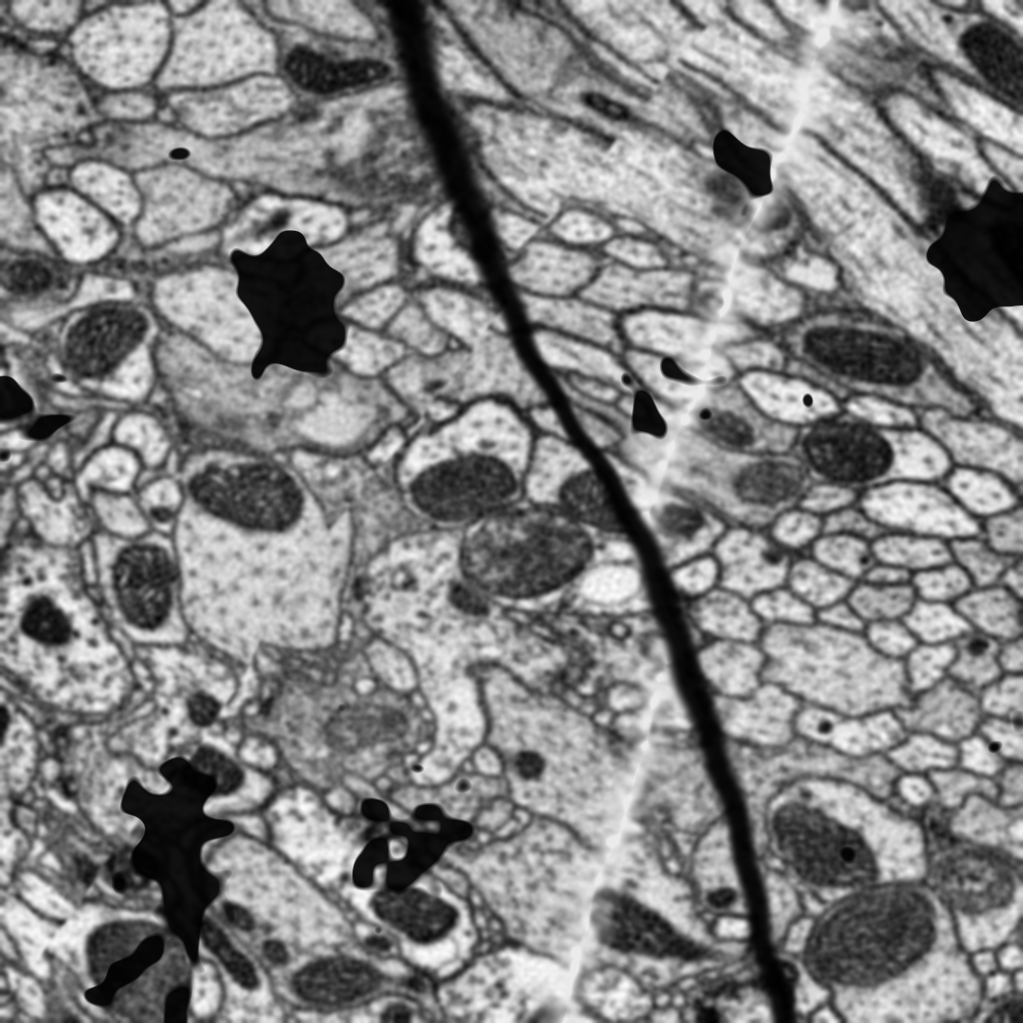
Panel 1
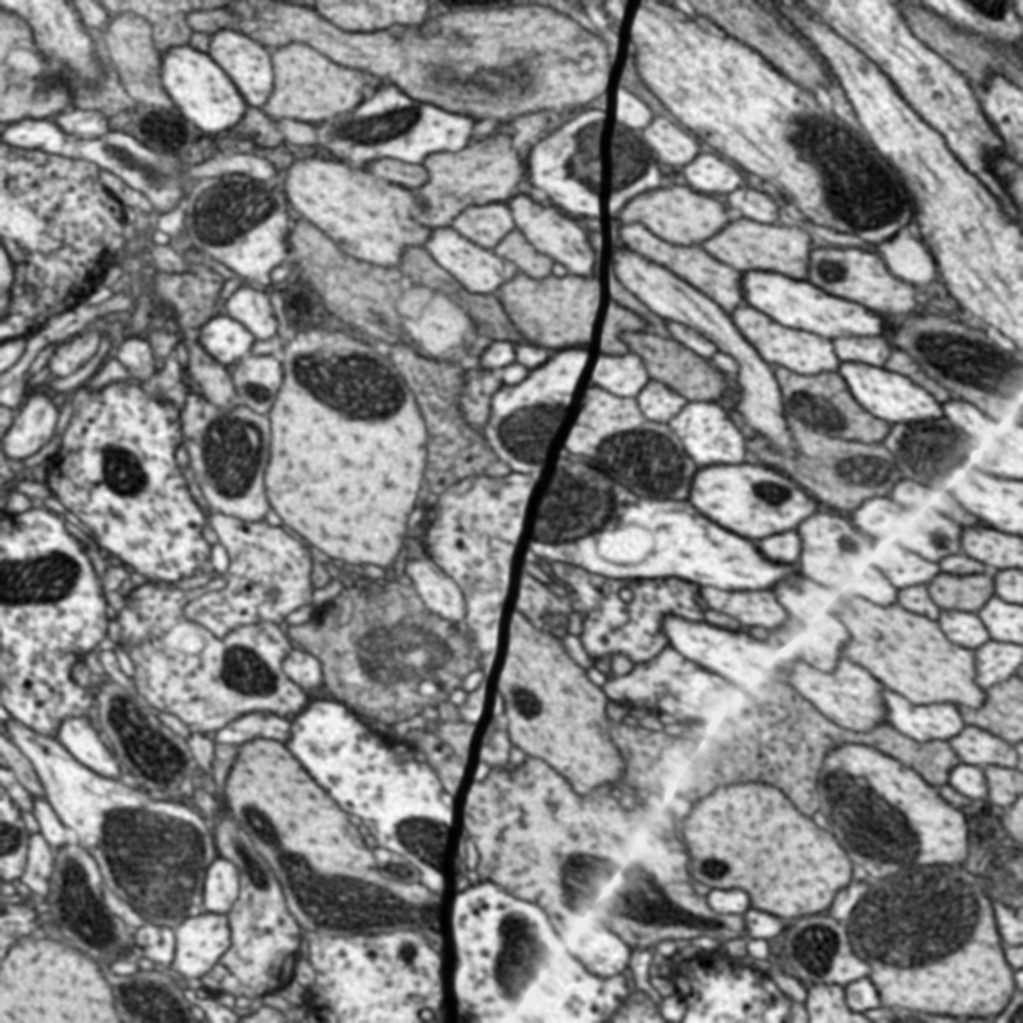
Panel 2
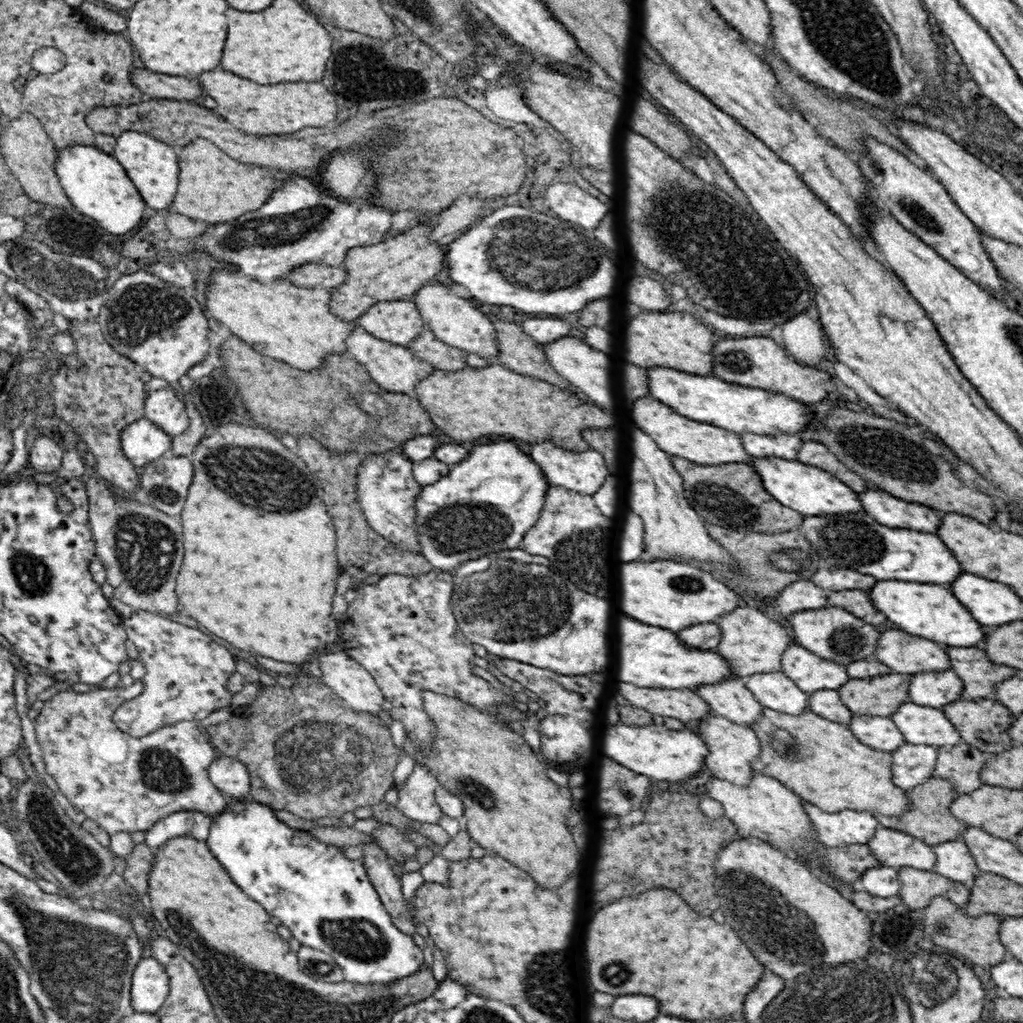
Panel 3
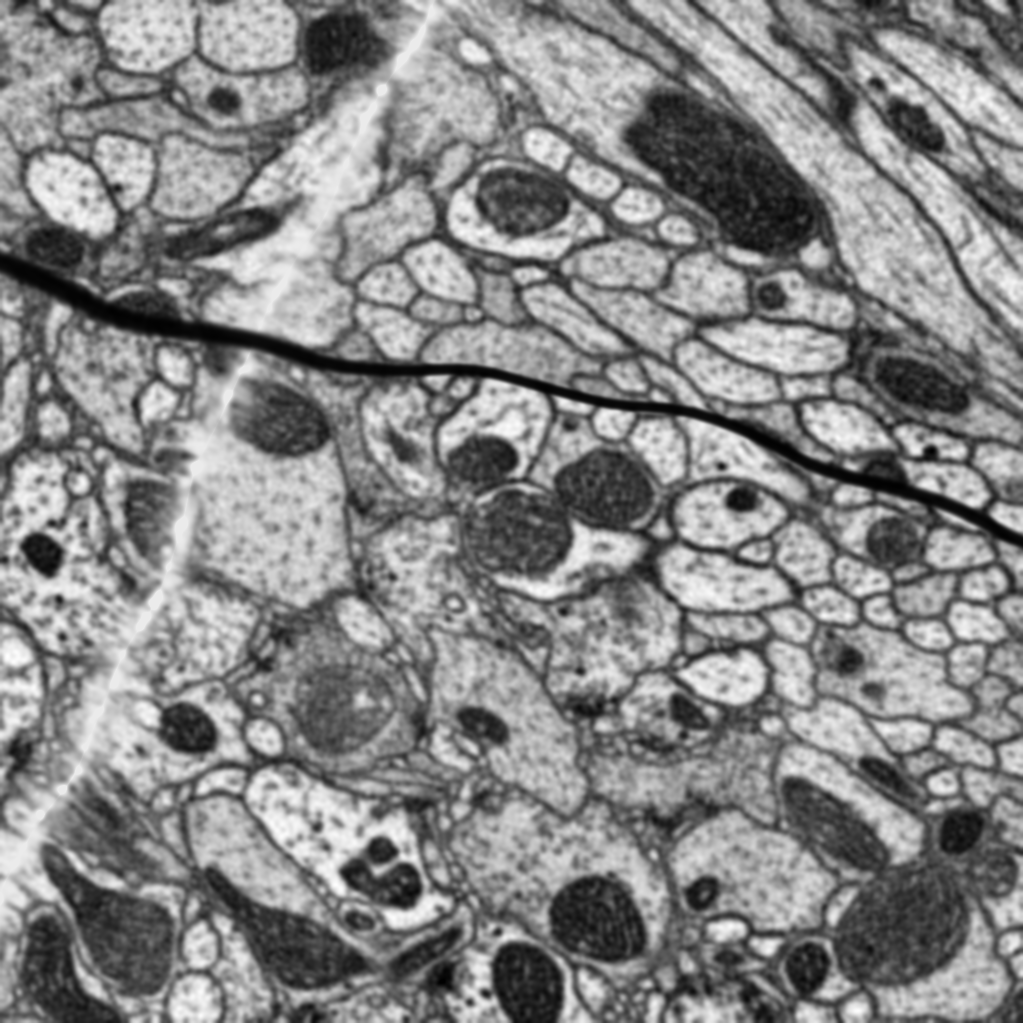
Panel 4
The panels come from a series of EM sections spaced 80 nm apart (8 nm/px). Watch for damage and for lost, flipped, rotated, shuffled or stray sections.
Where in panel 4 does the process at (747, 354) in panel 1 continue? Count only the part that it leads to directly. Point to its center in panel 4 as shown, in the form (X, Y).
(794, 388)

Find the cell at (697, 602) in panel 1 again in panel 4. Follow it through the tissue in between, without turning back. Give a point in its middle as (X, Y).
(787, 622)

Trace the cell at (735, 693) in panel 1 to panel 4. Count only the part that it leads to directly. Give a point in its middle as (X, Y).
(791, 678)

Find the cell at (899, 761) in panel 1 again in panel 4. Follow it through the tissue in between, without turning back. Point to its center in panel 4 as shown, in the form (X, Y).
(964, 748)

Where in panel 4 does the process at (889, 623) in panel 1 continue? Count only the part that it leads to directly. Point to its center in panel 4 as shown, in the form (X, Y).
(932, 635)

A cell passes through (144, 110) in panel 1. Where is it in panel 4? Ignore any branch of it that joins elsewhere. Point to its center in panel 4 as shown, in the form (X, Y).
(120, 86)

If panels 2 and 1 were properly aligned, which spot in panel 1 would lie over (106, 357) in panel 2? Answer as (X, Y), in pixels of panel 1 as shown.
(5, 500)

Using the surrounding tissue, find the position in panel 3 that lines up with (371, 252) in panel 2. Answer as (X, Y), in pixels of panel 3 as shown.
(278, 352)

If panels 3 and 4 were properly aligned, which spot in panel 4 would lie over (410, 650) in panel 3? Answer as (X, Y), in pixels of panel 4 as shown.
(423, 592)

